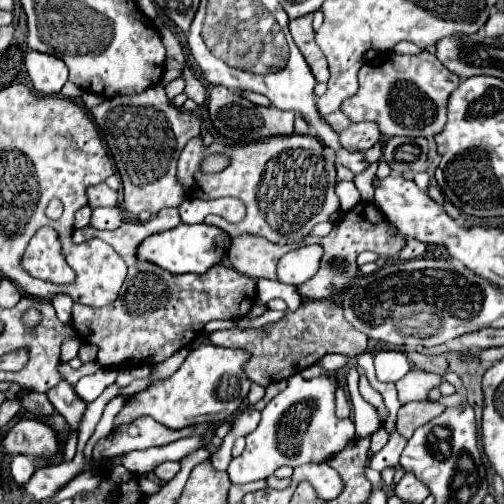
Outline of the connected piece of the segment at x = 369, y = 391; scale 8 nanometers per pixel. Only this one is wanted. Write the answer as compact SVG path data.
M364 375L360 377L360 395L362 395L364 401L368 401L378 411L378 419L380 419L380 423L384 423L386 417L388 417L388 409L386 409L384 401L382 401L382 395L376 389L370 387L370 383L368 383L368 379Z

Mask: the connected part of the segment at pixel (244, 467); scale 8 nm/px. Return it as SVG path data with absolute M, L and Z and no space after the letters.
M300 373L288 377L288 387L262 409L260 425L246 437L242 455L230 461L230 481L250 483L266 479L282 465L298 467L304 463L326 463L340 453L344 445L354 439L354 423L350 419L338 419L334 413L334 393L338 385L336 377L304 379Z

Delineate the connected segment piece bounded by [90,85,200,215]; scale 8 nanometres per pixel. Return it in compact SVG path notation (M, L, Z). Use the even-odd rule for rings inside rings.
M152 85L152 89L134 93L132 97L104 99L98 107L92 107L90 113L94 115L122 177L124 209L132 215L142 211L154 215L164 207L178 207L186 195L176 181L176 163L184 145L200 135L200 121L192 113L176 109L168 101L162 85Z

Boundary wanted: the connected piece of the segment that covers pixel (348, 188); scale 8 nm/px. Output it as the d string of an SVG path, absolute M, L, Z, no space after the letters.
M336 181L336 195L340 199L340 209L346 213L346 209L354 207L356 203L362 201L358 189L354 187L352 181Z

